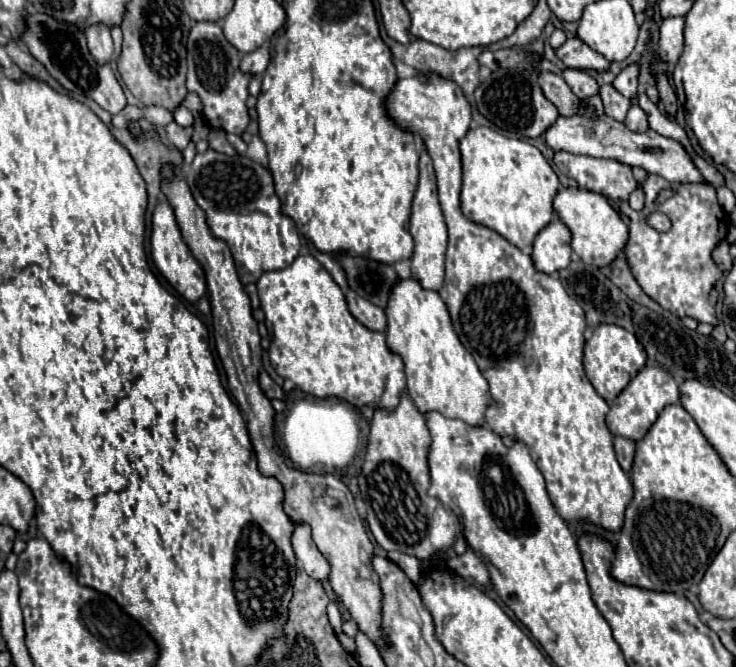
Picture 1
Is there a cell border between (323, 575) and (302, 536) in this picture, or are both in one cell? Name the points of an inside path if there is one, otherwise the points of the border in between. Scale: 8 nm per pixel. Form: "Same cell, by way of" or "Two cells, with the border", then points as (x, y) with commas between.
Same cell, by way of (307, 557)

